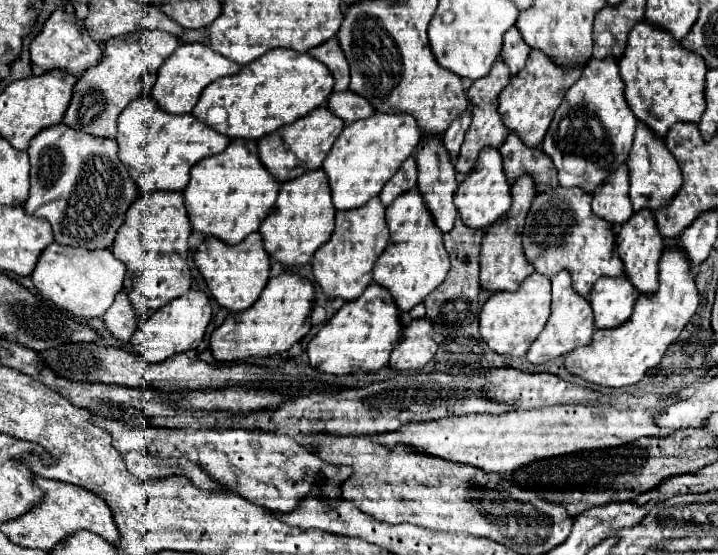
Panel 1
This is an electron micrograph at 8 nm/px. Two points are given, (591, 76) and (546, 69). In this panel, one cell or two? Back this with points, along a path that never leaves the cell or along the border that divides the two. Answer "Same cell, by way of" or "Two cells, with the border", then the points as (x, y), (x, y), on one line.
Two cells, with the border (541, 147), (558, 106), (562, 103), (566, 92), (580, 78), (583, 67)

